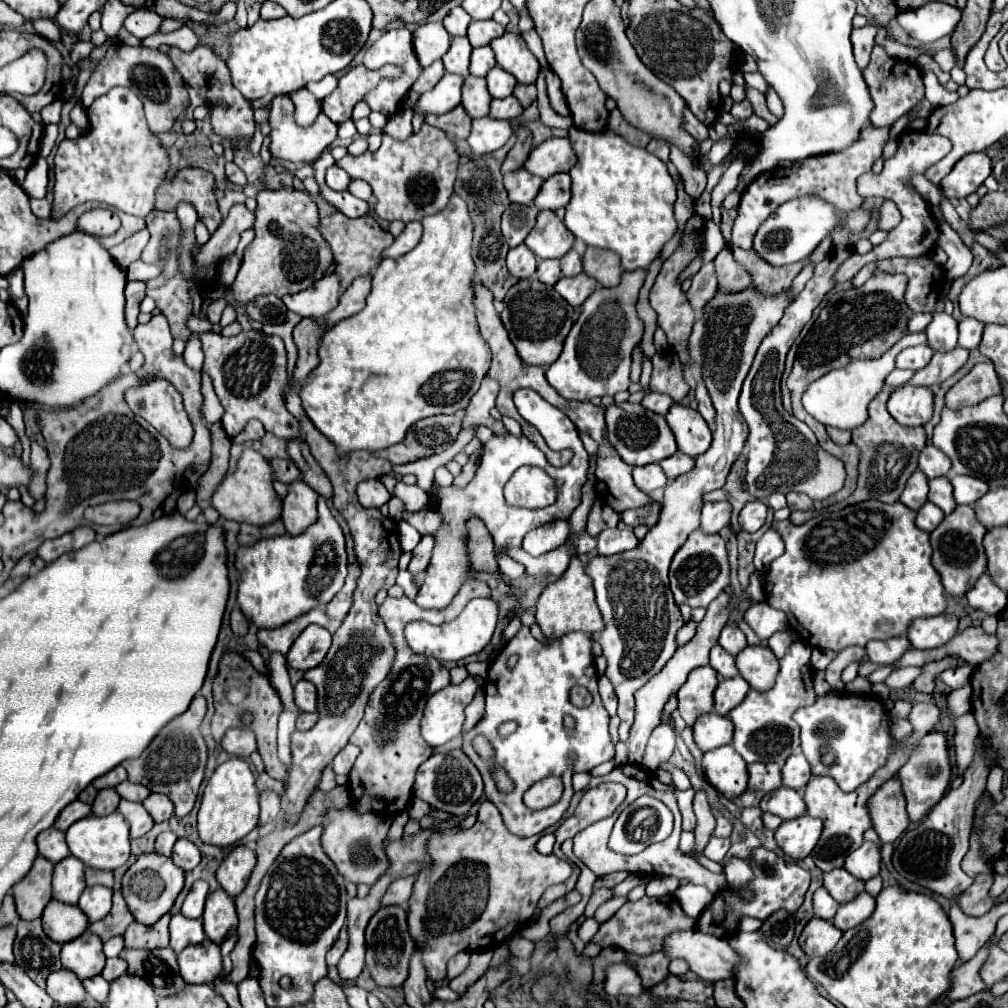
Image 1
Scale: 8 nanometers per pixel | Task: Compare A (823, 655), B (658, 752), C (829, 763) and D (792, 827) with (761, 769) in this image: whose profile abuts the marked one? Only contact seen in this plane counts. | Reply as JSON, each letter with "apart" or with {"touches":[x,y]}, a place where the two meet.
{"A":"apart","B":"apart","C":"apart","D":"apart"}

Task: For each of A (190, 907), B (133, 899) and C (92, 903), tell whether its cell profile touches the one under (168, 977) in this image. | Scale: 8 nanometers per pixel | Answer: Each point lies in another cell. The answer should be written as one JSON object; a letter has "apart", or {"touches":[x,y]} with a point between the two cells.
{"A":"apart","B":"apart","C":"apart"}

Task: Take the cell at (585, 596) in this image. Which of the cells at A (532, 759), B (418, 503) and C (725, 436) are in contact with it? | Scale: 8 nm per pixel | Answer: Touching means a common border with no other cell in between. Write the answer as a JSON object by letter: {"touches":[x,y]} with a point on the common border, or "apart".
{"A":{"touches":[569,632]},"B":"apart","C":{"touches":[595,601]}}

